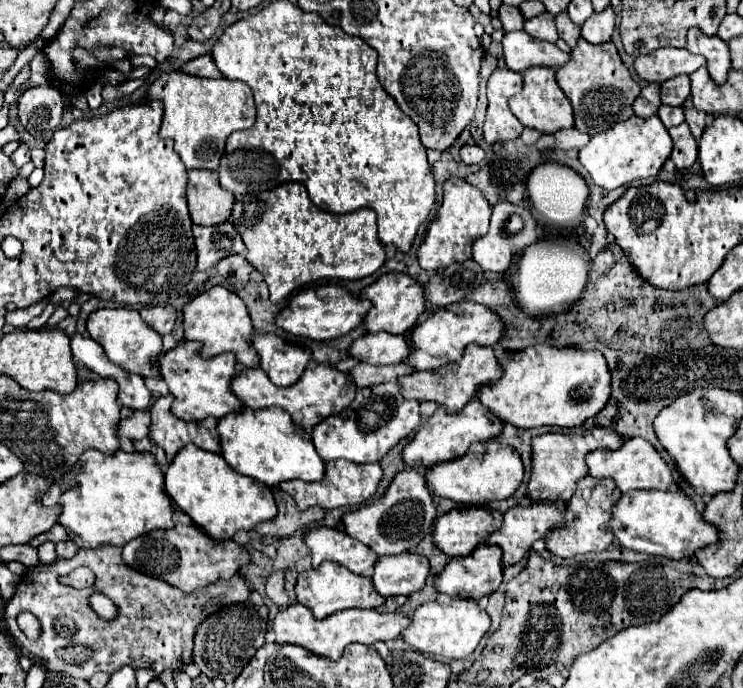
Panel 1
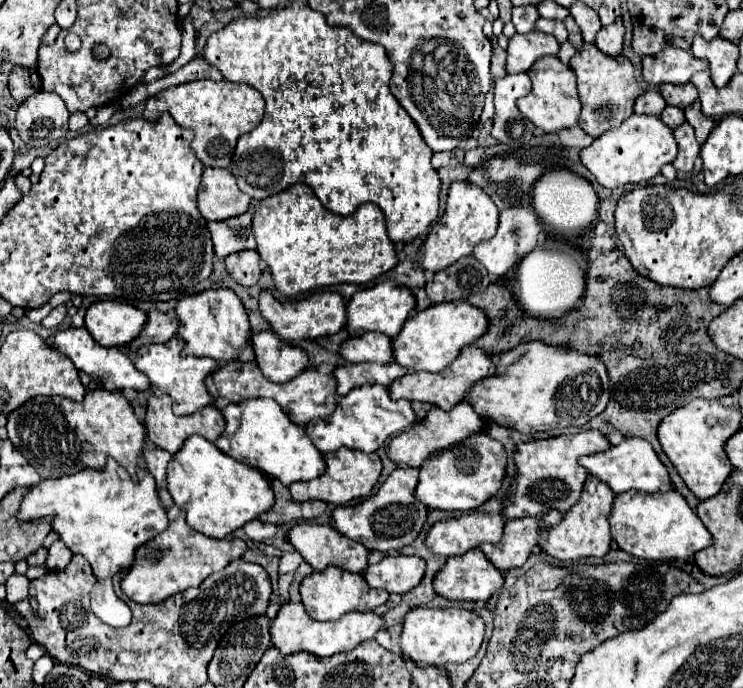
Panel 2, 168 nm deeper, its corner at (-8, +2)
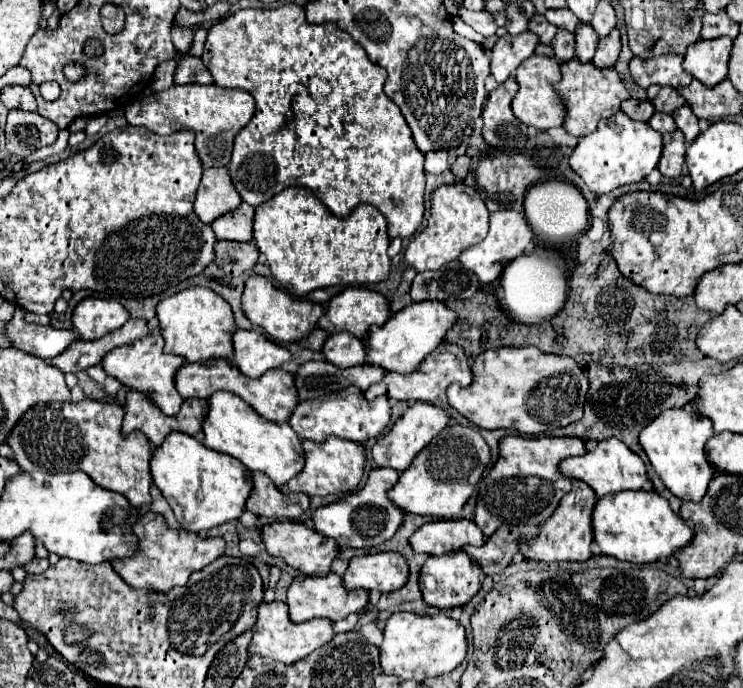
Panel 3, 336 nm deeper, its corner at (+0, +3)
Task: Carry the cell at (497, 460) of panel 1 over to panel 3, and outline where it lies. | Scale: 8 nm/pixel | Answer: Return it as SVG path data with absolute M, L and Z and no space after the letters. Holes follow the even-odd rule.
M446 426L432 442L416 454L390 490L390 500L408 514L456 518L466 500L472 496L490 462L490 448L480 432L472 426Z

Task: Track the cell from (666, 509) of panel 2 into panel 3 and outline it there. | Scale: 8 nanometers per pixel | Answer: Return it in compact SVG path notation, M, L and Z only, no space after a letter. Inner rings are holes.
M654 490L620 492L608 494L608 498L598 498L592 510L592 534L602 554L634 564L648 564L672 556L692 540L692 528L672 512L668 500Z

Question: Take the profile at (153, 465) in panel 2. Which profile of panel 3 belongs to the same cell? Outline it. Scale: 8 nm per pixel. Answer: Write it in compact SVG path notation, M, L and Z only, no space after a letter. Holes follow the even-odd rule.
M152 486L150 490L152 490L152 504L150 504L150 510L152 510L152 512L162 514L170 528L180 528L180 524L176 522L176 518L174 518L174 514L172 514L172 508L168 506L168 502L166 502L166 500L164 500L164 496L160 494L160 490L158 490L156 486Z

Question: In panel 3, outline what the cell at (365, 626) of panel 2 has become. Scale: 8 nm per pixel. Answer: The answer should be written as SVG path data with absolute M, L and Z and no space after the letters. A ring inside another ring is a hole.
M262 602L258 606L258 620L256 620L254 636L252 636L252 642L250 642L248 650L252 654L262 656L262 658L272 658L272 660L290 664L290 662L298 662L298 660L306 658L316 648L324 646L326 642L332 640L332 636L334 636L332 620L316 618L316 620L310 620L310 622L294 624L288 618L288 606L284 602L270 602L270 604Z

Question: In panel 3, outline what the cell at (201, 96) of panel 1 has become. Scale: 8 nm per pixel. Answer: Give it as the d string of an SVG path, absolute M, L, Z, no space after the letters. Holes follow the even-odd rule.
M174 84L168 90L156 92L148 98L134 100L126 108L124 116L130 126L144 126L160 136L168 136L168 134L172 134L176 130L184 130L184 128L194 130L196 132L196 152L202 160L202 166L214 168L214 166L228 166L230 156L232 156L234 136L254 116L254 98L244 90L220 88L216 84L208 84L208 86Z

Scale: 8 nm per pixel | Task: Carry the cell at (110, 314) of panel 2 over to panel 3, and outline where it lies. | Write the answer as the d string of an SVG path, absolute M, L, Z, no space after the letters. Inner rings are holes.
M84 298L72 312L72 324L82 340L98 340L128 320L128 310L104 298Z

